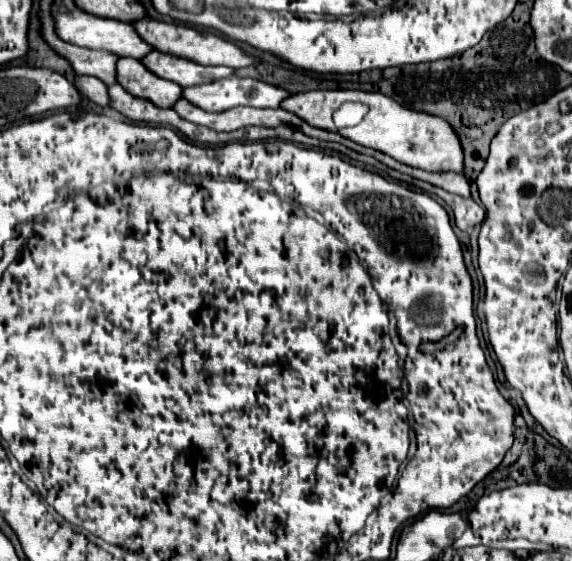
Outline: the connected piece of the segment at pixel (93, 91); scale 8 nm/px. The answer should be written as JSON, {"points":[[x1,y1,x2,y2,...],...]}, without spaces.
{"points":[[75,76,75,86,91,102,95,102,99,106,107,106,109,104,107,86,101,80,97,80,95,76]]}

